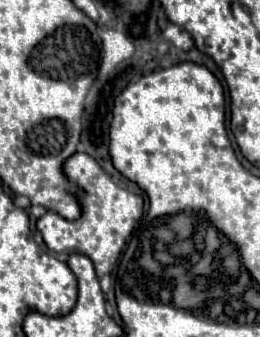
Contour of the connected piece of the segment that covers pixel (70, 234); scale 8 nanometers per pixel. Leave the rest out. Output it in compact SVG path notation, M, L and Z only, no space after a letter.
M76 152L70 156L64 164L64 174L70 182L74 182L84 192L80 194L82 204L82 216L78 220L66 220L56 212L46 212L38 222L36 228L42 232L46 246L52 252L66 252L66 254L84 254L94 262L98 278L112 272L112 266L116 264L126 238L130 236L134 224L140 220L144 212L144 200L142 196L120 188L112 182L112 178L100 168L100 164L82 152Z

